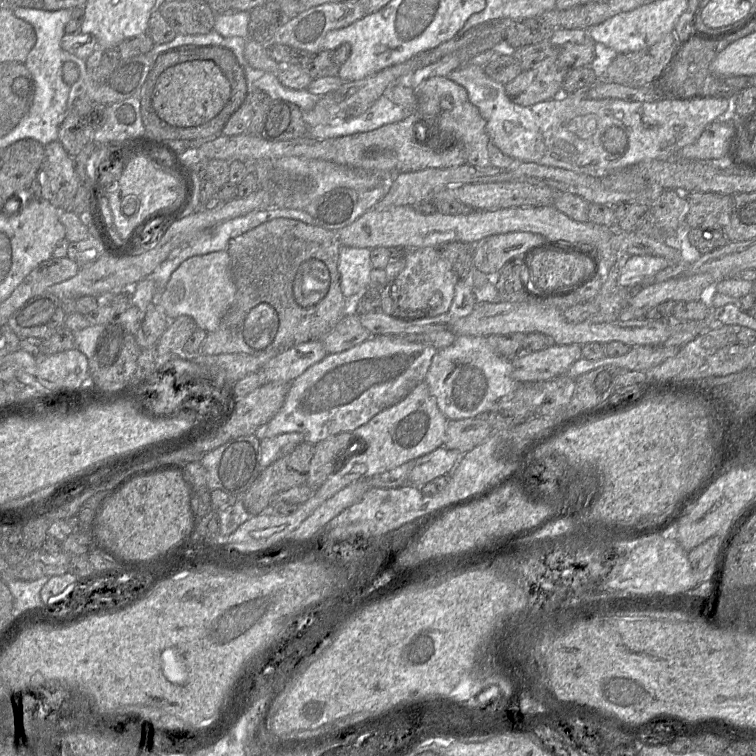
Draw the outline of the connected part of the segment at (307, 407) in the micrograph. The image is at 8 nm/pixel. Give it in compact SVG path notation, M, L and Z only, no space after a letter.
M375 335L350 349L339 353L328 354L325 358L310 366L304 373L288 384L288 391L283 406L265 425L258 428L254 435L261 441L264 437L274 437L284 433L300 432L305 436L304 442L316 445L330 436L334 436L342 432L354 431L356 428L366 424L380 411L401 401L419 383L425 381L432 358L436 352L437 349L431 345L414 342L405 337L395 335Z

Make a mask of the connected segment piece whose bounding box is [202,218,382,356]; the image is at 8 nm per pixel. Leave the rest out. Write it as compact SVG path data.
M289 218L267 221L231 239L227 251L231 259L231 275L236 285L235 299L218 329L207 334L202 353L260 356L269 351L284 351L300 343L322 341L348 312L358 315L382 312L381 295L376 287L366 289L349 311L349 301L341 291L338 271L341 245L336 232Z

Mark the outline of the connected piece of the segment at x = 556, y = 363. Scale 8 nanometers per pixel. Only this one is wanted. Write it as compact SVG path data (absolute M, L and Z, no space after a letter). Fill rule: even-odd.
M551 344L530 354L520 354L512 361L512 378L517 383L550 380L564 375L582 357L578 344Z

